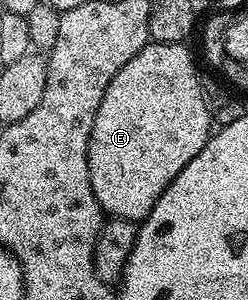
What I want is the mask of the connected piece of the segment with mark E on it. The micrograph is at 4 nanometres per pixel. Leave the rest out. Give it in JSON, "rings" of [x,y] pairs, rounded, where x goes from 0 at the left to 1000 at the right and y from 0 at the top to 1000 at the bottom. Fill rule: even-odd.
{"rings":[[[746,140],[589,147],[435,283],[403,363],[387,363],[387,403],[355,470],[355,577],[371,603],[371,643],[431,720],[464,730],[569,737],[645,670],[661,630],[823,497],[855,447],[847,367],[815,310],[815,263],[782,213],[782,183]]]}

